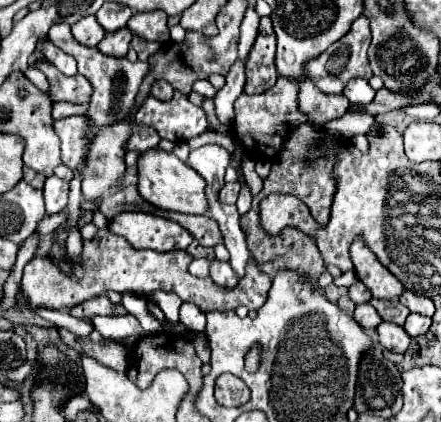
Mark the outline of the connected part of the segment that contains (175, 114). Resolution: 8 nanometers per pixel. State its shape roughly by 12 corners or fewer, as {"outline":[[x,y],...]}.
{"outline":[[174,93],[152,95],[138,123],[168,141],[188,141],[212,131],[202,107]]}

